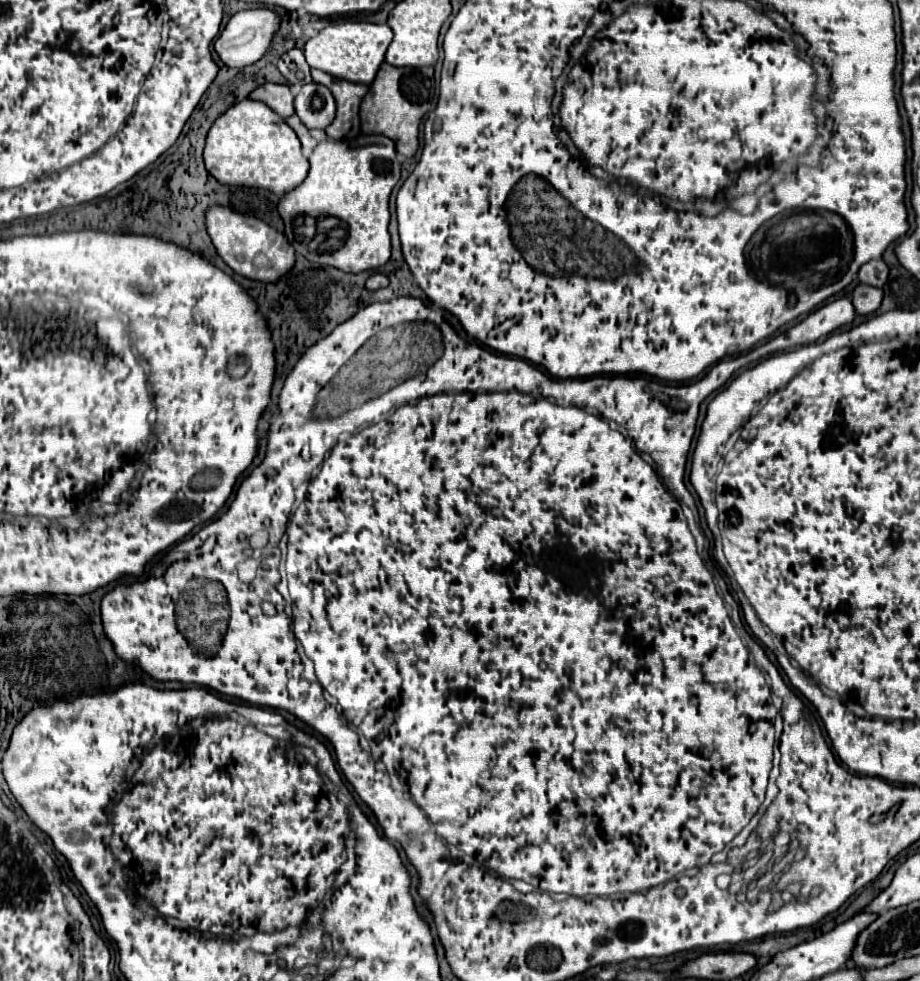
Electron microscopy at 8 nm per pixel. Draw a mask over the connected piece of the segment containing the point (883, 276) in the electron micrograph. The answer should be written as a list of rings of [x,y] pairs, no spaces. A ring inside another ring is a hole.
[[[872,260],[860,266],[858,270],[858,278],[862,284],[870,284],[876,288],[882,288],[888,280],[888,266],[884,264],[884,260]]]

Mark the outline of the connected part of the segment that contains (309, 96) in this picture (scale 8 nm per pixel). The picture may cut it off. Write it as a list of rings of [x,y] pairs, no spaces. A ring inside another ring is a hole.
[[[316,82],[304,84],[294,98],[294,110],[306,128],[326,128],[336,112],[332,92]]]

